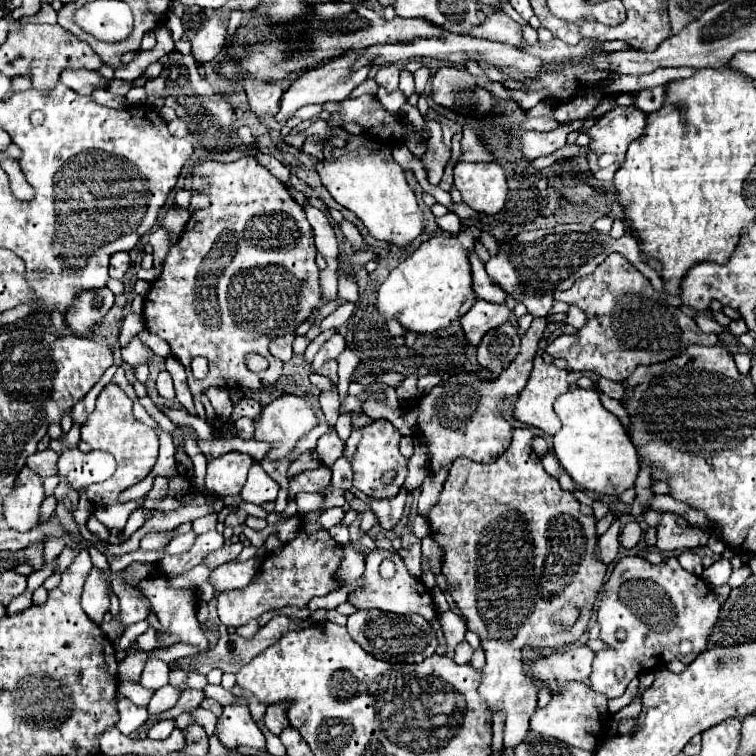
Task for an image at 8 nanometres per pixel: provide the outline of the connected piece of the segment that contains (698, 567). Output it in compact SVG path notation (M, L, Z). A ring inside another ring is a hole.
M692 551L682 553L682 555L678 557L678 561L680 561L682 567L686 567L686 569L688 569L690 573L694 573L694 575L702 575L702 571L704 571L702 559L700 559L696 553L692 553Z

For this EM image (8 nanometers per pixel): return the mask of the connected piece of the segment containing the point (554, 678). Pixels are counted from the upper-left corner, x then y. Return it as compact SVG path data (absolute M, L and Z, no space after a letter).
M588 645L576 647L566 651L564 655L550 655L544 659L538 659L532 665L532 673L536 679L544 681L552 691L556 691L560 683L564 681L582 681L588 683L588 675L592 671L594 651Z

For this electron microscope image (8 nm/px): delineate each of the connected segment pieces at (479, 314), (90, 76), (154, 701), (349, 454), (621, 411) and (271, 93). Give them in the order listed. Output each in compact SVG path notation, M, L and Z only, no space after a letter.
M476 299L476 303L470 307L470 311L462 317L462 329L472 345L478 345L486 331L506 323L510 319L512 311L506 305L488 303L484 299Z
M62 71L60 81L80 95L90 95L94 89L106 89L108 81L94 71Z
M164 685L162 689L158 689L158 691L154 693L154 697L150 699L150 703L148 703L146 709L148 709L150 715L158 715L158 713L162 713L162 711L172 709L172 707L176 705L178 697L180 697L180 687Z
M354 429L352 431L352 435L350 435L350 439L346 441L346 451L344 451L344 456L351 461L356 448L358 447L358 441L360 441L360 437L362 437L362 429Z
M598 388L597 393L600 396L603 406L608 411L616 415L624 426L630 425L630 417L619 401L608 397L604 393L602 393Z
M240 75L240 83L248 95L248 103L256 115L278 113L278 103L282 97L284 87L278 87L278 83L258 83L254 77Z

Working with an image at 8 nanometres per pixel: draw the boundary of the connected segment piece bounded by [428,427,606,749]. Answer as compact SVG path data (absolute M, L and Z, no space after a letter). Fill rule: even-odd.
M520 427L514 429L506 453L494 463L484 465L470 459L456 459L444 481L438 503L428 513L430 535L442 547L442 575L454 583L450 595L462 611L468 629L480 637L480 645L486 653L478 695L488 703L490 713L504 715L502 731L506 749L514 749L526 739L528 719L538 703L536 681L524 675L520 651L526 645L556 651L578 641L586 631L594 599L606 573L606 567L594 555L598 543L596 519L582 515L578 499L544 471L540 457L532 449L532 439L532 429ZM568 603L576 603L580 617L574 627L564 629L562 625L558 627L552 615Z

